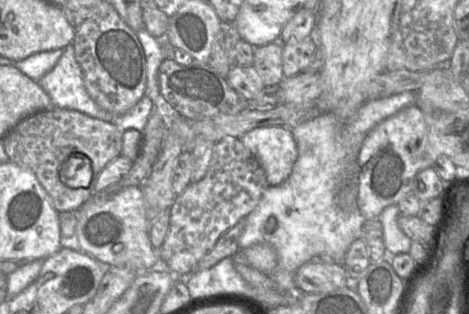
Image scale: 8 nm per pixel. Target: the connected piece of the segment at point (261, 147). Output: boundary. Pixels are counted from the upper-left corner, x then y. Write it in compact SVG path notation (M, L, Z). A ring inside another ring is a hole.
M282 126L257 127L240 137L263 167L267 182L276 186L291 174L298 158L292 129Z

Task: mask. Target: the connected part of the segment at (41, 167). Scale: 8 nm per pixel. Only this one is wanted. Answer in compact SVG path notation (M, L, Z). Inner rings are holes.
M54 107L34 113L20 121L4 137L2 144L9 160L31 171L51 197L54 208L62 213L78 211L89 200L101 171L109 162L121 155L124 131L113 123L79 111ZM75 153L84 155L90 160L92 174L85 187L68 187L59 176L62 163Z

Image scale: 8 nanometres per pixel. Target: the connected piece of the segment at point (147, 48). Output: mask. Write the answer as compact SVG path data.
M144 27L140 28L136 33L146 57L147 85L145 96L152 100L155 109L159 112L159 107L170 106L160 93L158 80L160 65L166 59L165 49L162 43L153 37Z

